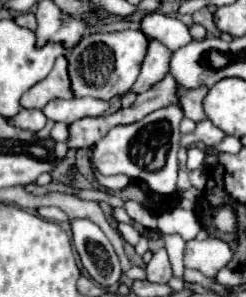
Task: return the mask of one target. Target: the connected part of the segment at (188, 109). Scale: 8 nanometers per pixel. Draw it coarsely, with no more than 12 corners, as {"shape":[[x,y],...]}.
{"shape":[[207,86],[179,88],[179,100],[187,118],[205,120],[203,98]]}

